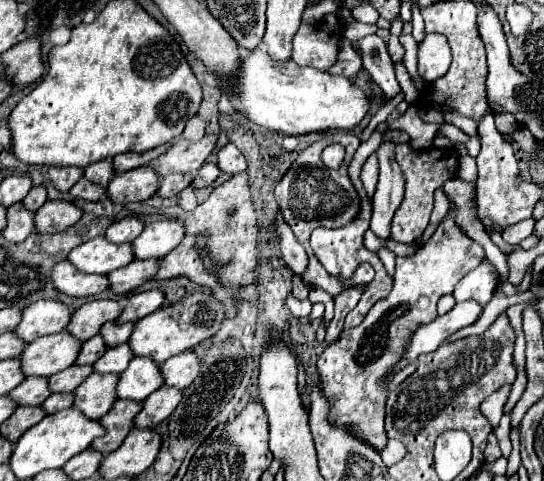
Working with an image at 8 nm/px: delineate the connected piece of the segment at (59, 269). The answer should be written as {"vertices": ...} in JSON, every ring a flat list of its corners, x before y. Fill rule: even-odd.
{"vertices":[[61,261,51,269,51,283,69,297,93,297,107,289,107,277,79,273,69,261]]}

